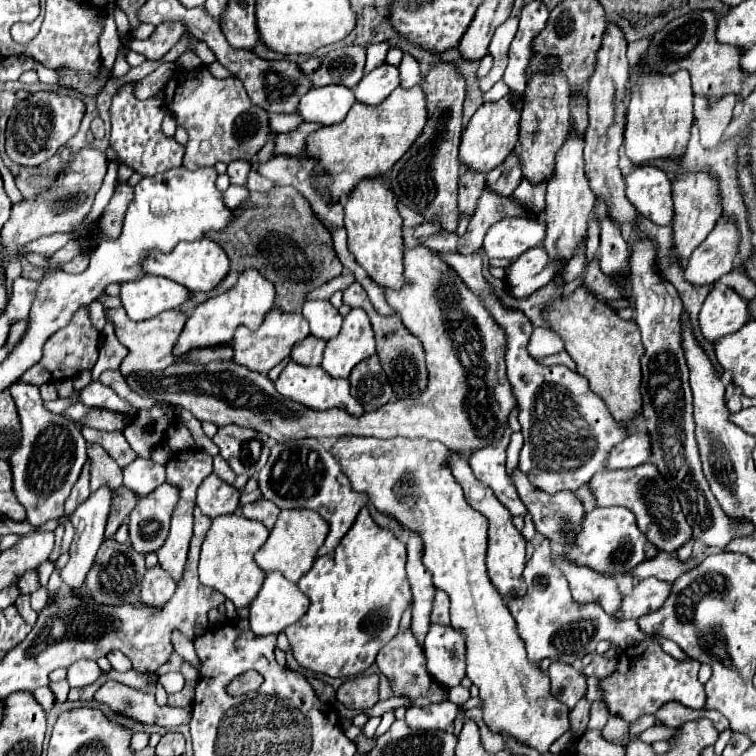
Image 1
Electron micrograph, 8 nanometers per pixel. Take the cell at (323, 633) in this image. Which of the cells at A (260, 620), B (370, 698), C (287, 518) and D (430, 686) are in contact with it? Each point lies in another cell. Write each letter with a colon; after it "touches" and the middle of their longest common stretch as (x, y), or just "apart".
A: touches (307, 609)
B: touches (354, 675)
C: touches (308, 570)
D: touches (386, 644)

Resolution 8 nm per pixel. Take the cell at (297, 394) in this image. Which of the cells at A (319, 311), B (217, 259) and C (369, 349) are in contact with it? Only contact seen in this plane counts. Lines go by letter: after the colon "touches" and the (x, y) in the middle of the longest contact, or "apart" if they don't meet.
A: apart
B: apart
C: touches (330, 374)

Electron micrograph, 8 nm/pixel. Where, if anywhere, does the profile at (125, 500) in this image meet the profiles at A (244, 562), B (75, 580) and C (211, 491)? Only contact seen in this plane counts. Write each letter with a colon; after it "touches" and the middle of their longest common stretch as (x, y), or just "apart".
A: apart
B: touches (108, 514)
C: apart

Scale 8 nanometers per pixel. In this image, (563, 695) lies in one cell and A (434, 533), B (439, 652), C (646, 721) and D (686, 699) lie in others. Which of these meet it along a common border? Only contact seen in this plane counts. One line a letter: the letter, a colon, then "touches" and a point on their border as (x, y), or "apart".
A: touches (555, 696)
B: apart
C: apart
D: touches (586, 686)

